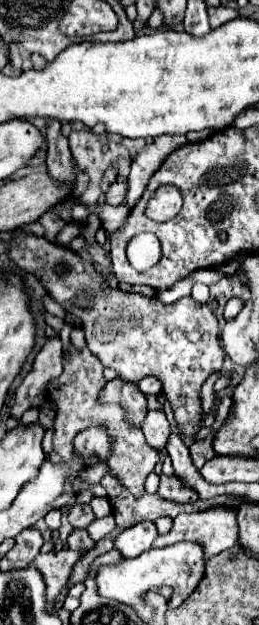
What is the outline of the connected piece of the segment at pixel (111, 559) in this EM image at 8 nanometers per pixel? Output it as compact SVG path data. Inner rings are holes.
M111 549L109 553L105 553L105 555L101 555L99 559L95 559L95 565L93 565L93 569L95 567L101 567L101 565L117 565L117 563L121 563L125 557L117 551L117 549Z

